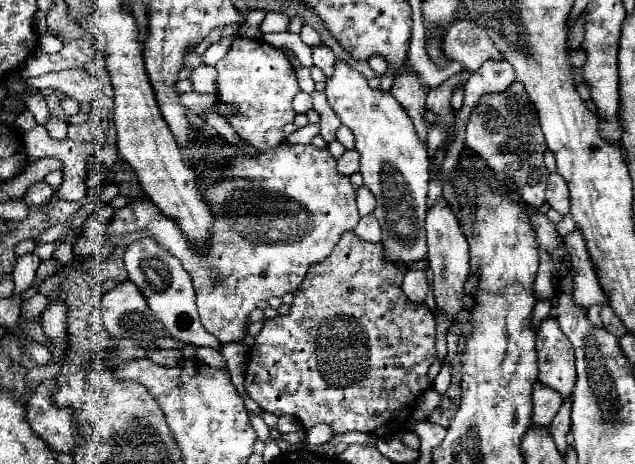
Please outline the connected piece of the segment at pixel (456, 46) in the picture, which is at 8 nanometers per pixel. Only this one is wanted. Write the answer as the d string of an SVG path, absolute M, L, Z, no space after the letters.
M456 21L450 25L444 39L444 53L450 61L464 63L464 67L470 71L478 71L488 59L504 59L488 33L474 21Z

